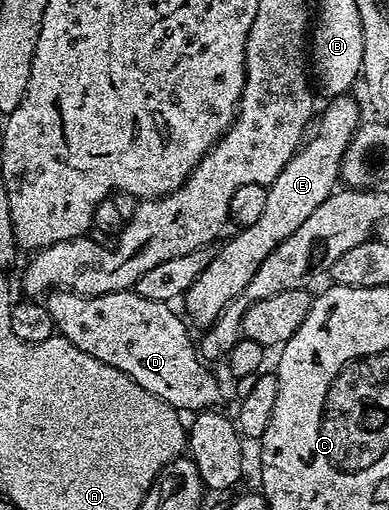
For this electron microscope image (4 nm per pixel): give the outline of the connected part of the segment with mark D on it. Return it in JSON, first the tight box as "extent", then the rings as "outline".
{"extent":[43,289,221,411],"outline":[[[133,289],[104,293],[102,297],[85,297],[82,293],[72,291],[53,291],[44,298],[43,304],[49,308],[56,332],[60,336],[79,347],[79,351],[89,353],[95,359],[127,374],[134,383],[143,387],[143,391],[155,395],[164,404],[172,405],[178,411],[204,411],[218,404],[216,401],[221,397],[221,385],[217,382],[216,375],[205,369],[206,362],[199,356],[194,340],[193,343],[189,340],[181,323],[182,316],[179,313],[177,315],[172,304],[143,299],[143,295]]]}

